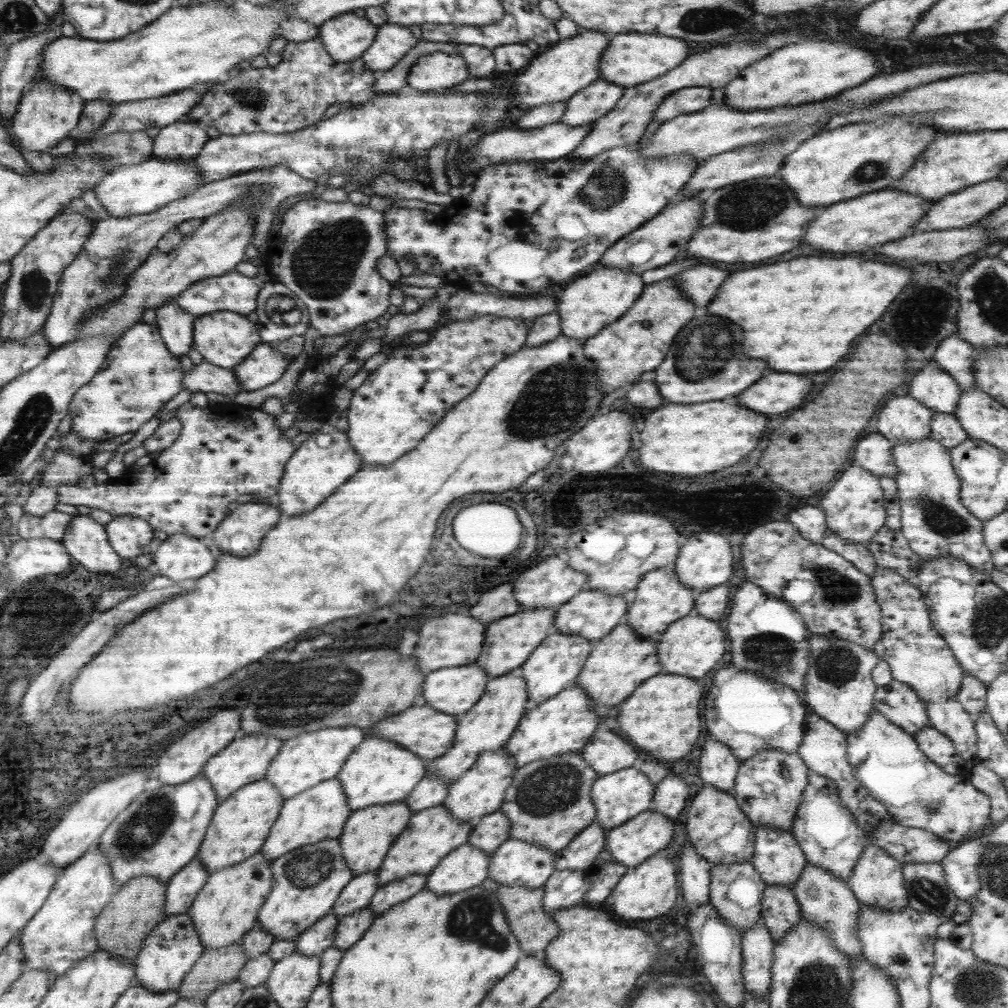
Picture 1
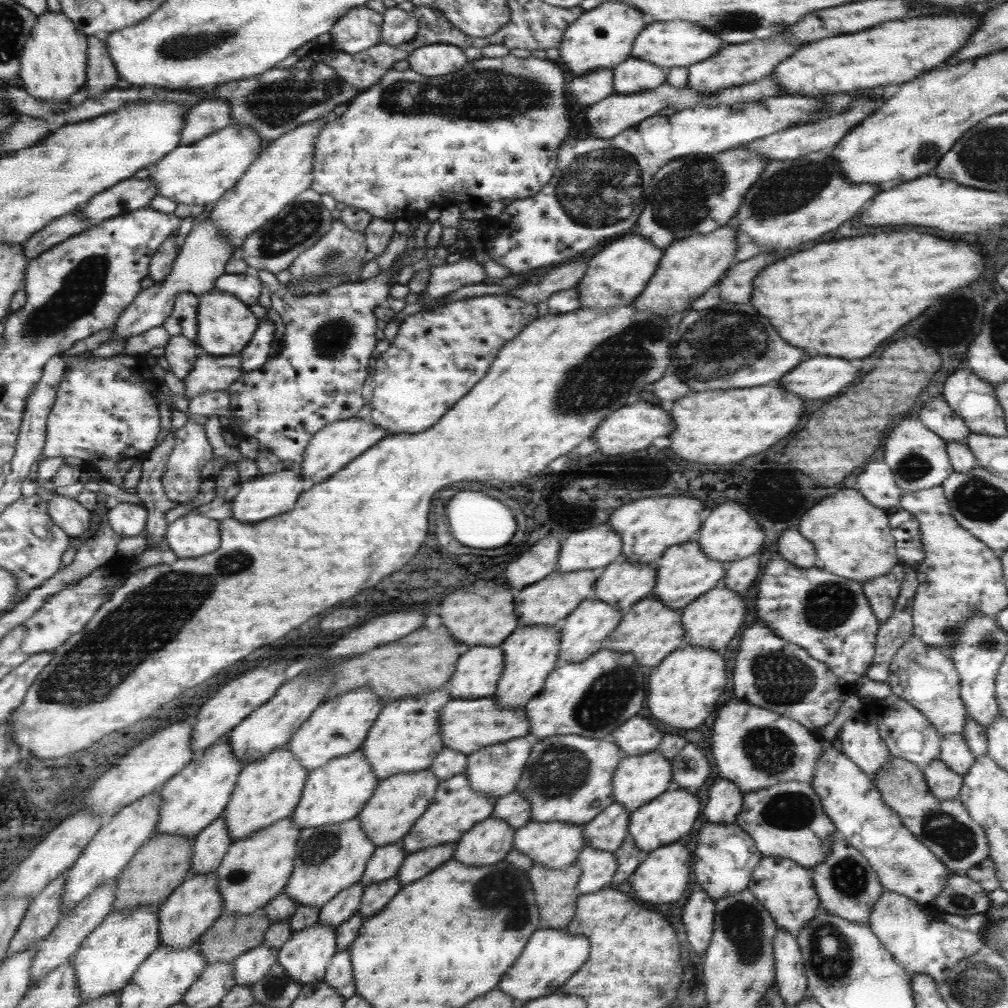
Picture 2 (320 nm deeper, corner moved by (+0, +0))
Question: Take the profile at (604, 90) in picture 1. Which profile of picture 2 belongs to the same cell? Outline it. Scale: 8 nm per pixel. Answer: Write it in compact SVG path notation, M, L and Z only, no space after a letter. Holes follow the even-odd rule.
M629 57L612 69L613 93L638 93L657 88L665 83L665 71L655 64Z

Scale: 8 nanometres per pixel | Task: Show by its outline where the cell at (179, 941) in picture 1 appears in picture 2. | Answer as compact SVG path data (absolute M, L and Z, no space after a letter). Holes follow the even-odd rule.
M215 873L195 874L185 882L181 882L167 898L159 904L156 913L157 934L159 945L171 947L174 949L185 948L195 944L199 936L211 927L216 918L222 913L222 899L217 890L217 882L215 882Z

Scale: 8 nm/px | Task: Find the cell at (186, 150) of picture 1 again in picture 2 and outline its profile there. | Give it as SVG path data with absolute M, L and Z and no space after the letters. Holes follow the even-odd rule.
M219 97L200 99L184 113L184 125L180 130L181 145L191 145L204 136L214 133L233 122L228 102Z

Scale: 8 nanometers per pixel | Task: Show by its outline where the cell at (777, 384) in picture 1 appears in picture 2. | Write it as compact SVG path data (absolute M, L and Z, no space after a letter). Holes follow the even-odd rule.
M813 356L797 364L793 372L789 370L779 384L803 400L817 400L837 394L849 382L857 378L859 370L847 360L833 356Z

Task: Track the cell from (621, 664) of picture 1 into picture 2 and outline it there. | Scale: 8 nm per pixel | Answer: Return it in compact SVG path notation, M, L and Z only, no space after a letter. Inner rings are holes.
M654 594L643 597L622 612L621 620L616 624L602 648L613 649L618 653L631 653L633 658L644 667L657 666L673 649L686 643L680 612L657 600Z

